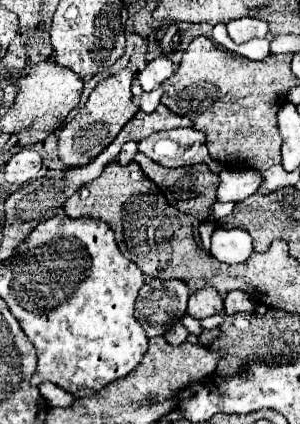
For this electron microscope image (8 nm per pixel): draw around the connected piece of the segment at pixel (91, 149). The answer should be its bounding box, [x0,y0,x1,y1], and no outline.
[57,69,137,167]

